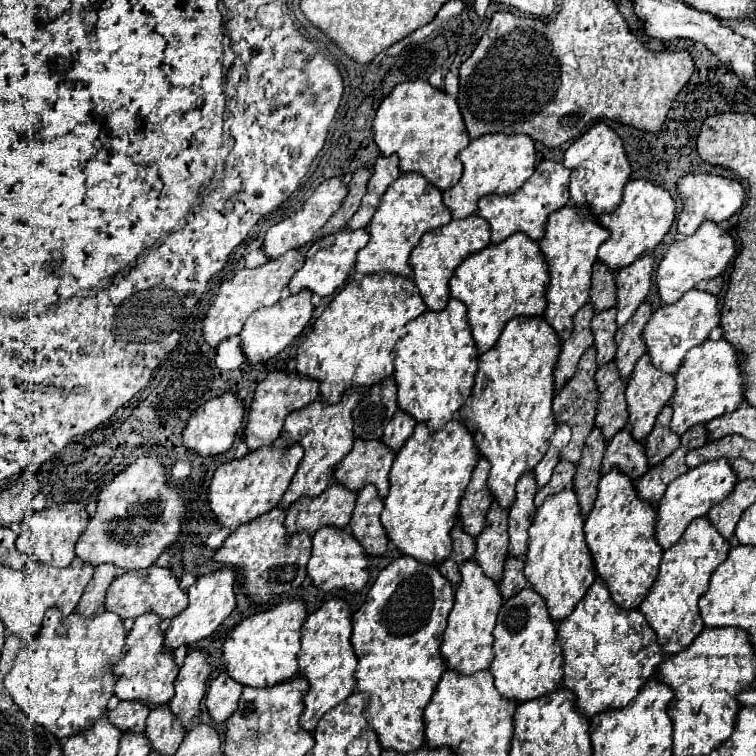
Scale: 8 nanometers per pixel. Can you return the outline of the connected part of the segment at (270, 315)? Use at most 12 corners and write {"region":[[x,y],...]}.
{"region":[[312,291],[254,311],[240,333],[248,363],[268,361],[302,333]]}

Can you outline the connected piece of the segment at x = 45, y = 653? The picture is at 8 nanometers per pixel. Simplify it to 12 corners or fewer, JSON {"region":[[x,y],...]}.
{"region":[[46,611],[4,687],[58,739],[104,715],[124,621]]}

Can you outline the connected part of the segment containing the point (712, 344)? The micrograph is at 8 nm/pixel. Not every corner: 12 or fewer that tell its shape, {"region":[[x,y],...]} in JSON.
{"region":[[704,341],[676,371],[674,433],[732,413],[744,397],[738,351]]}

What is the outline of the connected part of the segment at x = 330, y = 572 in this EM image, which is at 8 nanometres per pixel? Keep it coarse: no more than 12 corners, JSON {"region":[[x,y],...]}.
{"region":[[320,527],[308,575],[322,591],[360,591],[368,555],[348,527]]}

